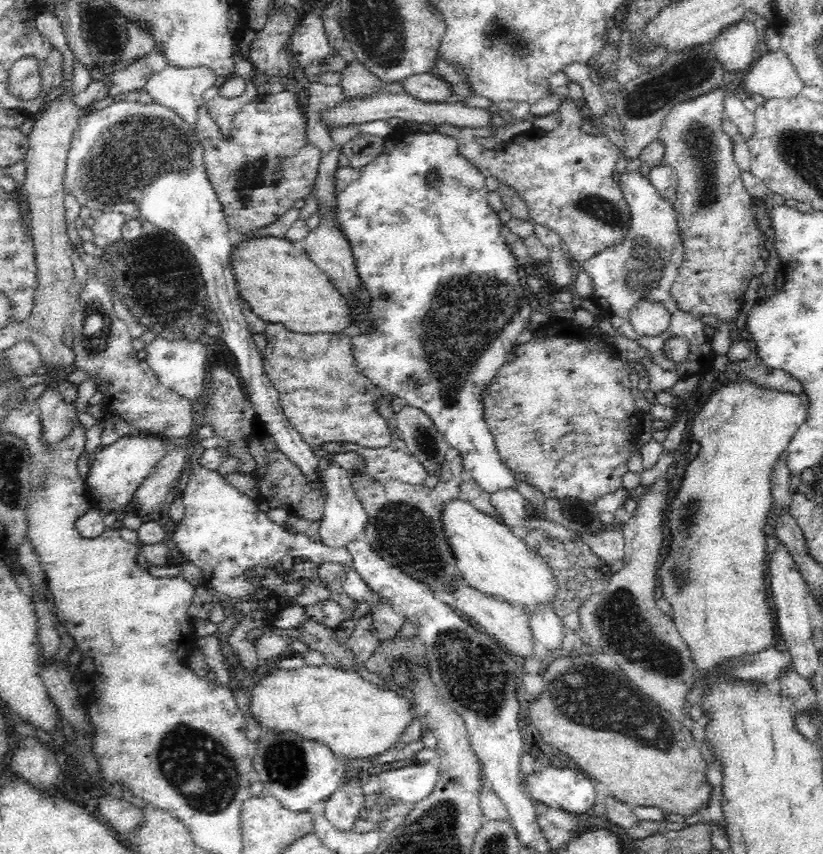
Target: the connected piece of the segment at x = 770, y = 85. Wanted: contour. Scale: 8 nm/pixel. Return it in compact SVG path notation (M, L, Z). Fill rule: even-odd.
M780 48L759 55L745 77L744 92L758 99L793 97L804 86L788 52Z

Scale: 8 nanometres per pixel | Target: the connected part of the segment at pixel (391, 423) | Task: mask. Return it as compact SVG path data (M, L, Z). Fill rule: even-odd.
M385 420L391 430L391 441L386 446L370 448L352 443L350 452L366 457L364 468L358 471L358 475L371 476L378 481L400 480L407 484L424 484L428 477L427 468L407 449L404 440L396 436L395 420Z

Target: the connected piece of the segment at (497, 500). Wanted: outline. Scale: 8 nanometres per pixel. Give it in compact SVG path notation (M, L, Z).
M504 488L504 490L496 490L489 493L490 502L496 508L496 511L502 514L506 519L506 526L516 528L515 533L519 533L526 514L526 499L515 488Z

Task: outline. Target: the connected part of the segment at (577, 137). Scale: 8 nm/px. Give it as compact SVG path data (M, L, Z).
M571 98L562 101L556 111L560 117L560 124L550 131L536 130L535 128L520 133L506 142L501 151L495 149L483 149L478 139L492 137L492 130L486 128L456 128L449 124L436 126L435 130L452 136L458 141L456 152L473 164L482 176L494 176L500 183L506 183L526 201L529 208L530 219L536 225L548 227L560 235L561 242L566 243L566 248L577 264L588 262L596 256L600 256L604 250L618 246L626 240L630 229L630 205L624 197L624 191L620 187L614 166L622 156L622 150L608 140L607 136L594 136L583 132L580 124L584 114L576 102Z

